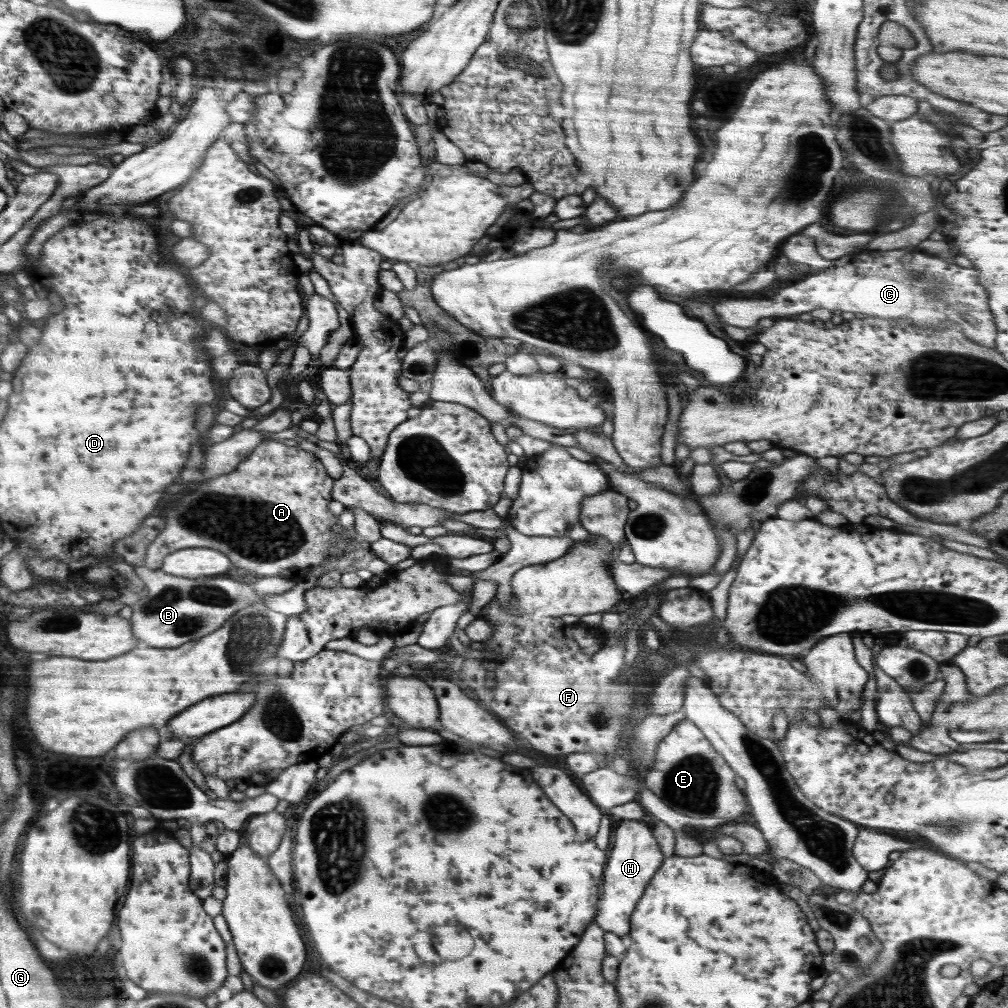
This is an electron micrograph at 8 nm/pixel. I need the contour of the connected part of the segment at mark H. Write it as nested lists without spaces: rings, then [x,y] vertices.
[[[620,822],[616,828],[616,840],[604,867],[599,909],[594,922],[605,932],[624,936],[630,932],[630,917],[648,883],[660,868],[664,856],[660,851],[653,830],[646,823]]]

